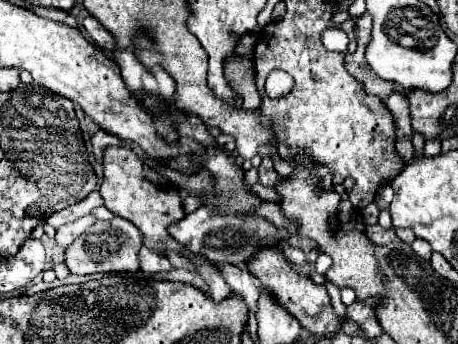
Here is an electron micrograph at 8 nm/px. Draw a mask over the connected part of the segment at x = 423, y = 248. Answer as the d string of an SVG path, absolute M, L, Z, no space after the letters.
M416 238L416 240L412 242L412 250L414 250L420 258L424 258L424 260L430 260L430 256L432 256L430 244L428 244L426 240L420 240L420 238Z

